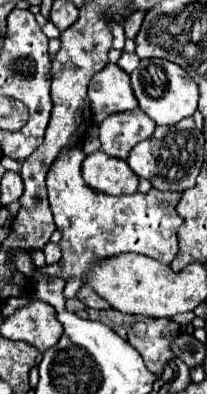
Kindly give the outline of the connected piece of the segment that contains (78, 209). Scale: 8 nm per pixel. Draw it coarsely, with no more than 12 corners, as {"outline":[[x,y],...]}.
{"outline":[[85,153],[47,173],[61,261],[41,273],[85,281],[121,253],[171,263],[181,191],[93,191]]}

